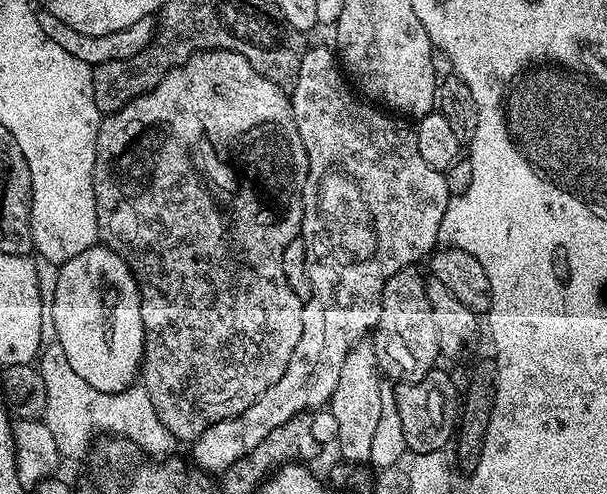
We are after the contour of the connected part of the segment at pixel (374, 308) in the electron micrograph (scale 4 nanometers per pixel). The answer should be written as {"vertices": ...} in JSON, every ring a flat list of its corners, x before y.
{"vertices":[[314,45,307,49,306,54,300,60,300,72,294,77,294,85,290,94,296,128,300,132,300,140,304,144,304,152,308,156,306,179,302,185,302,228,300,231,300,237,306,249,306,267,310,281,310,297,305,299,302,307,304,332,300,336,300,344,296,344,296,352,292,352,292,360,288,360,288,368,284,372,284,376,280,376,280,380,276,380,276,384,272,384,272,388,268,388,268,392,264,392,264,396,260,396,252,405,244,408,244,412,240,412,234,418,212,424,200,437,194,439,192,449,194,449,195,463,193,462,193,465,202,472,210,472,206,470,221,472,228,469,233,462,240,460,248,452,252,452,252,448,256,448,256,444,260,444,260,440,264,440,264,436,268,436,268,432,280,428,280,424,299,417,303,412,310,412,306,410,314,410,317,406,325,407,330,401,332,392,336,392,336,384,340,381,340,368,344,368,344,358,348,356,353,346,358,345,373,331,380,320,380,304,382,303,384,284,393,274,400,272,400,268,421,263,421,258,423,257,423,261,435,249,436,243,439,241,440,220,444,220,444,212,452,197,452,192,446,183,445,173,432,168,432,164,427,164,424,156,420,156,418,136,411,127,409,130,408,127,401,126,396,119,389,118,389,116,394,116,387,113,385,109,359,97,355,87,348,81,335,51,331,47,330,50,326,46]]}

